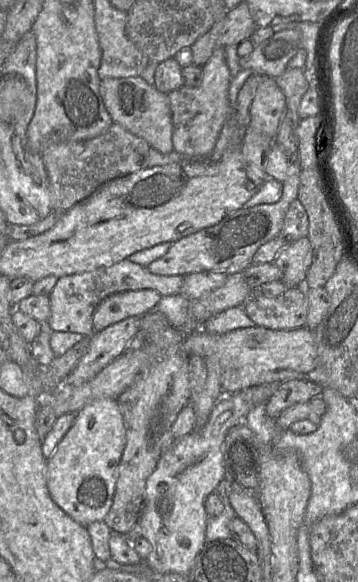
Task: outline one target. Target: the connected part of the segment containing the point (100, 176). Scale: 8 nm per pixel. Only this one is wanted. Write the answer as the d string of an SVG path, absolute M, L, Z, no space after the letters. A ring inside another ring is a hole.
M112 123L103 134L86 141L67 142L42 152L53 212L65 212L91 196L104 183L148 168L151 146L121 125Z

